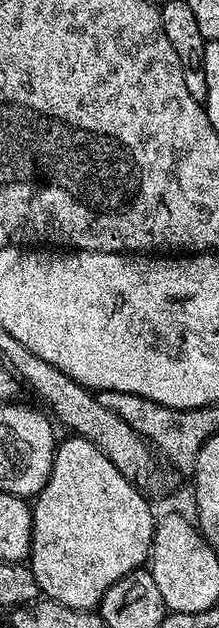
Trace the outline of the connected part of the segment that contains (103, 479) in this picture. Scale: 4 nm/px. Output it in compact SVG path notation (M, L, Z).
M68 436L68 439L61 441L56 447L56 455L54 456L54 464L50 476L46 480L46 484L42 488L42 492L36 495L31 503L32 508L32 552L30 555L30 565L34 572L34 580L38 580L38 588L41 595L45 599L61 602L75 610L92 610L99 607L102 596L113 586L118 580L122 580L122 576L126 576L132 570L141 569L149 561L152 552L152 538L154 513L148 507L148 502L143 493L137 490L132 483L126 480L126 476L122 476L122 472L118 472L118 468L114 468L111 460L101 452L100 449L92 442L87 442L79 436Z

